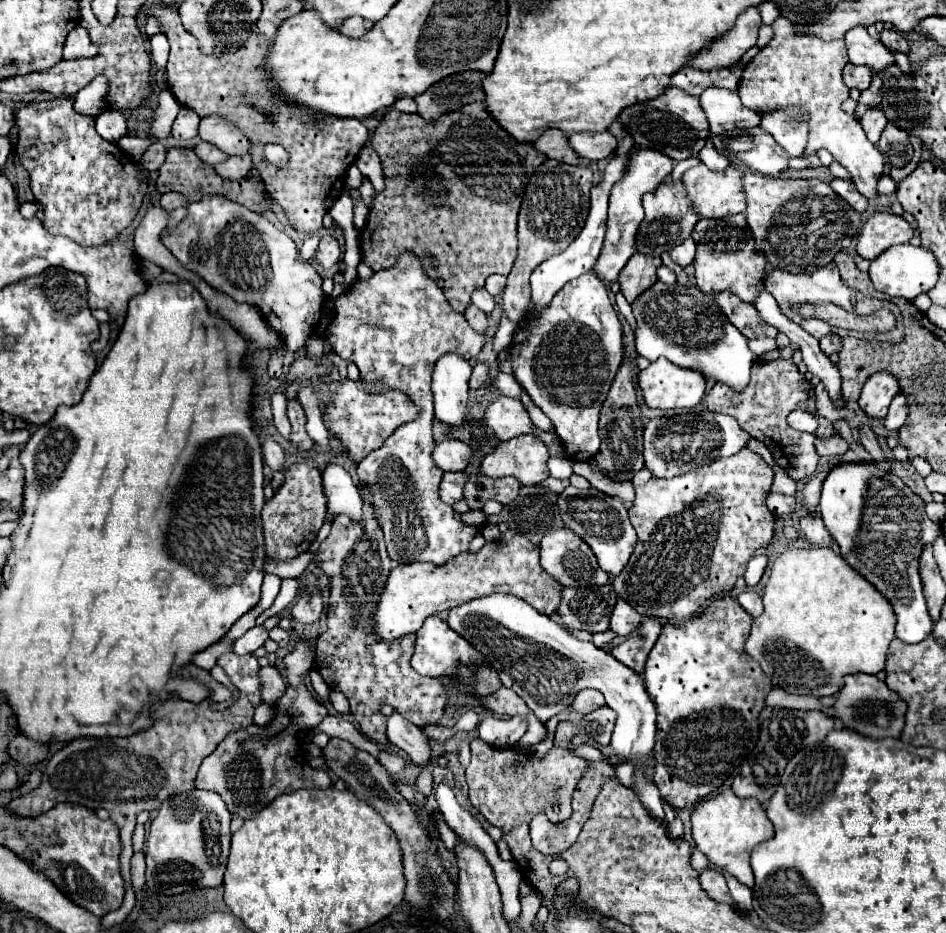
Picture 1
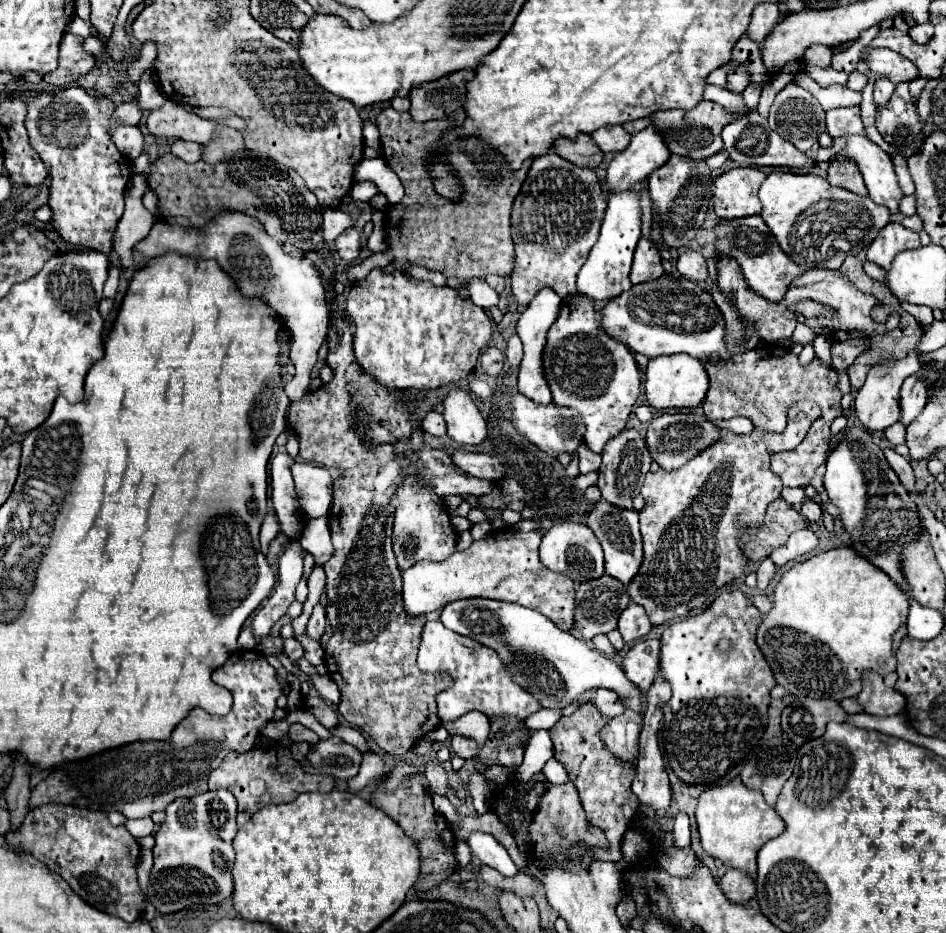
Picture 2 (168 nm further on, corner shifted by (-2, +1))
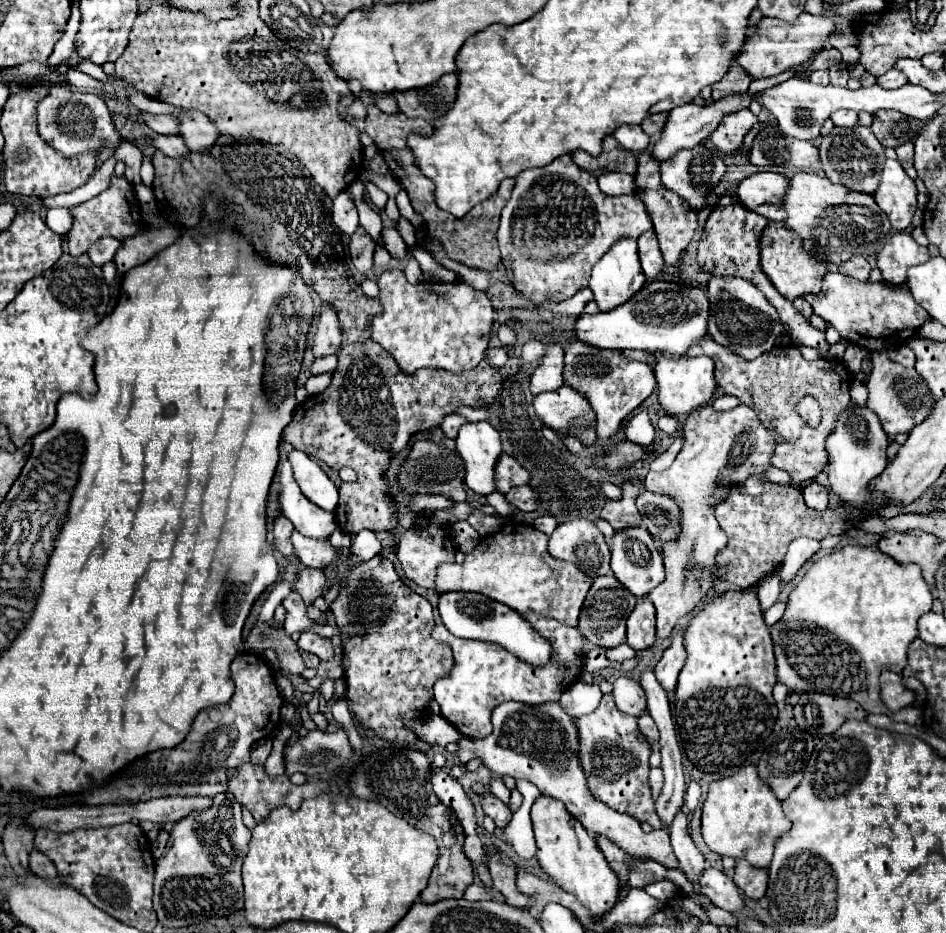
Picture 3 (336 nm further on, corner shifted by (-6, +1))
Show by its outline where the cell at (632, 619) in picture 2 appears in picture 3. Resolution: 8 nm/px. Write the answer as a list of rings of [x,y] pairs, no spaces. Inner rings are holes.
[[[641,598],[627,618],[627,644],[633,650],[645,650],[655,642],[655,606],[649,598]]]

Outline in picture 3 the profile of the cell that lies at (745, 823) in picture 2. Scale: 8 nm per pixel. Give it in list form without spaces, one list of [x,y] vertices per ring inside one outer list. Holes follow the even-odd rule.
[[[745,766],[729,778],[711,782],[707,800],[703,804],[701,830],[707,846],[719,856],[743,858],[753,866],[767,868],[773,858],[775,840],[791,828],[791,822],[781,810],[781,802],[775,798],[767,782],[757,774],[757,766]]]

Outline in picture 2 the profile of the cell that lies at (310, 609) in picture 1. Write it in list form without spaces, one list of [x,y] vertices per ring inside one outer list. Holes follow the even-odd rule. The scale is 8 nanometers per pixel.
[[[317,604],[317,606],[313,608],[313,614],[311,614],[309,624],[307,624],[307,636],[319,640],[321,634],[323,634],[323,630],[325,630],[325,624],[327,624],[327,618],[325,618],[325,606]]]

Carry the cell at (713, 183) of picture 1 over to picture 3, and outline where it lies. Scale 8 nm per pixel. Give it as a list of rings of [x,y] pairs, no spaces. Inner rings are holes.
[[[761,172],[745,178],[735,190],[737,198],[749,208],[773,222],[785,222],[787,212],[783,210],[785,192],[789,188],[789,178],[785,174]]]

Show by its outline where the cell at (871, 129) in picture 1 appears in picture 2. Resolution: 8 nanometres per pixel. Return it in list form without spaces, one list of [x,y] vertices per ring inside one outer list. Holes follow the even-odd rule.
[[[877,80],[875,82],[875,106],[881,108],[887,104],[887,100],[891,98],[895,90],[895,84],[891,84],[891,80]]]

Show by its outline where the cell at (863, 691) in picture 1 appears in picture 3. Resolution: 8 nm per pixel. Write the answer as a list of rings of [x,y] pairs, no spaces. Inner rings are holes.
[[[885,670],[881,674],[881,696],[883,696],[883,702],[887,704],[889,712],[897,712],[915,702],[915,692],[909,690],[907,686],[903,686],[901,674],[895,674],[889,670]]]

